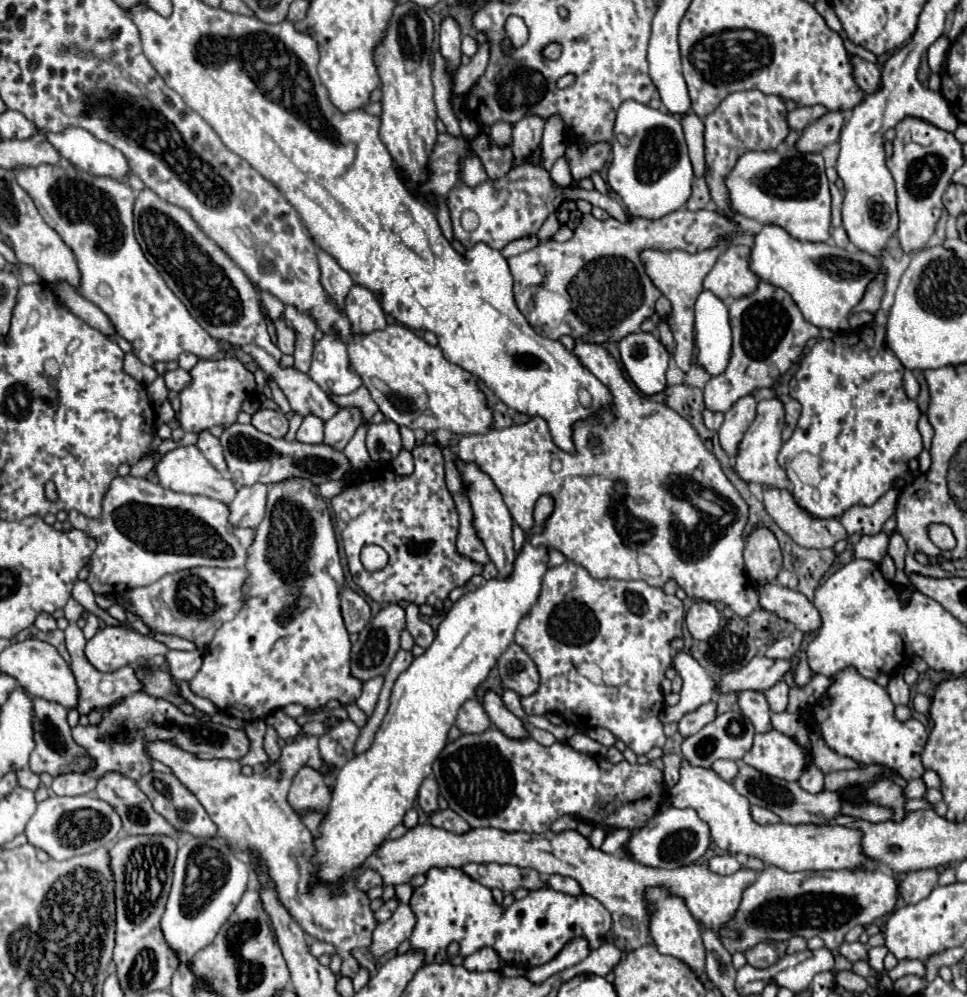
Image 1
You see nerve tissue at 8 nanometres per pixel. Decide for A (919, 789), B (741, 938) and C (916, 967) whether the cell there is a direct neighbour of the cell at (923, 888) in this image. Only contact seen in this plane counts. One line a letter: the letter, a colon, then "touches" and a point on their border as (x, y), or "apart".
A: apart
B: touches (898, 892)
C: apart

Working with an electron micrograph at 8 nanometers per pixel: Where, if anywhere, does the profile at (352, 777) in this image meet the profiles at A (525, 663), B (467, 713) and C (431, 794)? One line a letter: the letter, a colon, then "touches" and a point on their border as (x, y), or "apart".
A: touches (502, 652)
B: touches (461, 706)
C: touches (419, 789)

